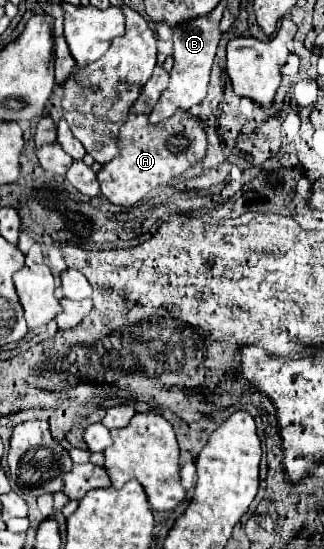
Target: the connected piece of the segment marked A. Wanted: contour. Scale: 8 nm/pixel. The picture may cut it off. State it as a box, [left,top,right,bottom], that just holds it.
[98,66,206,206]

